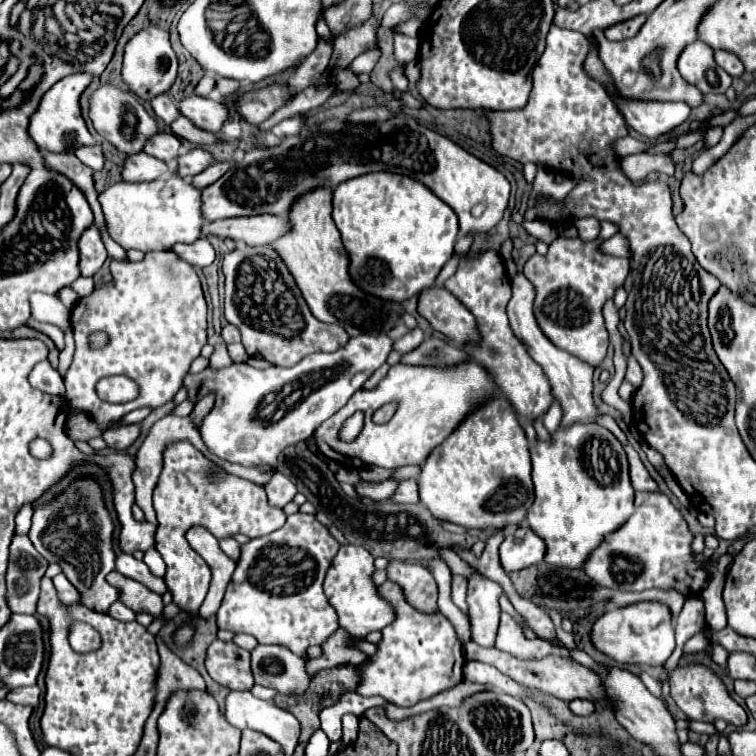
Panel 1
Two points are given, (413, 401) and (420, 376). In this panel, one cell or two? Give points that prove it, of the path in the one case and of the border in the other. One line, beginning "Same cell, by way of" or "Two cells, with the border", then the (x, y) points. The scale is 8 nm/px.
Same cell, by way of (418, 389)

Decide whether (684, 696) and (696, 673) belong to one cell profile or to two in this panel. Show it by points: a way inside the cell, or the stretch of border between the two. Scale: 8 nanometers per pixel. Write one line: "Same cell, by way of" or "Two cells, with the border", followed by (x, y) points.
Same cell, by way of (688, 673)

